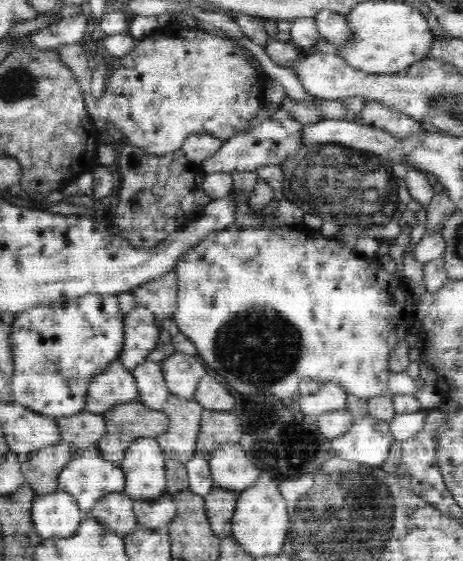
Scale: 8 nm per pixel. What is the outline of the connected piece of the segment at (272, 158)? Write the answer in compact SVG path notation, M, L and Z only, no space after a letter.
M275 106L271 120L248 129L229 138L221 145L219 151L204 162L200 162L205 174L208 172L256 171L264 165L280 164L285 158L294 155L303 147L300 145L303 125L297 122L282 106Z

